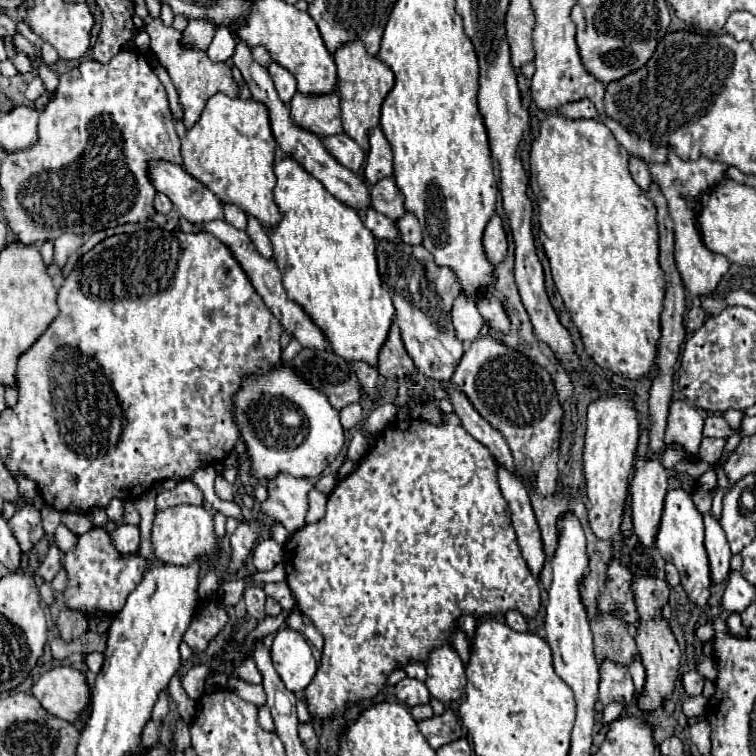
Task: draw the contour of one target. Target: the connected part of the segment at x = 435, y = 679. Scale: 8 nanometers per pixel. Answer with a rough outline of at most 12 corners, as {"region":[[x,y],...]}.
{"region":[[449,646],[431,652],[431,696],[449,704],[465,690],[465,668]]}

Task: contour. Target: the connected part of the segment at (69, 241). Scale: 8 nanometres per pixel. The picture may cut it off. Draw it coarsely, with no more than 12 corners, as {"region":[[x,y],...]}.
{"region":[[61,234],[55,240],[55,264],[65,266],[69,254],[83,244],[81,234]]}

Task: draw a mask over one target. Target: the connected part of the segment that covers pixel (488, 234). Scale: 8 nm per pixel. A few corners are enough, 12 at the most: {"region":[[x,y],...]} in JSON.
{"region":[[497,214],[485,228],[483,246],[491,264],[503,262],[509,242]]}

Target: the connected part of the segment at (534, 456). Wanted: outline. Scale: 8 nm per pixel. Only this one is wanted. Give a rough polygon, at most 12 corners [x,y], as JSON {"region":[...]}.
{"region":[[495,338],[451,380],[505,436],[523,480],[553,452],[549,372]]}

